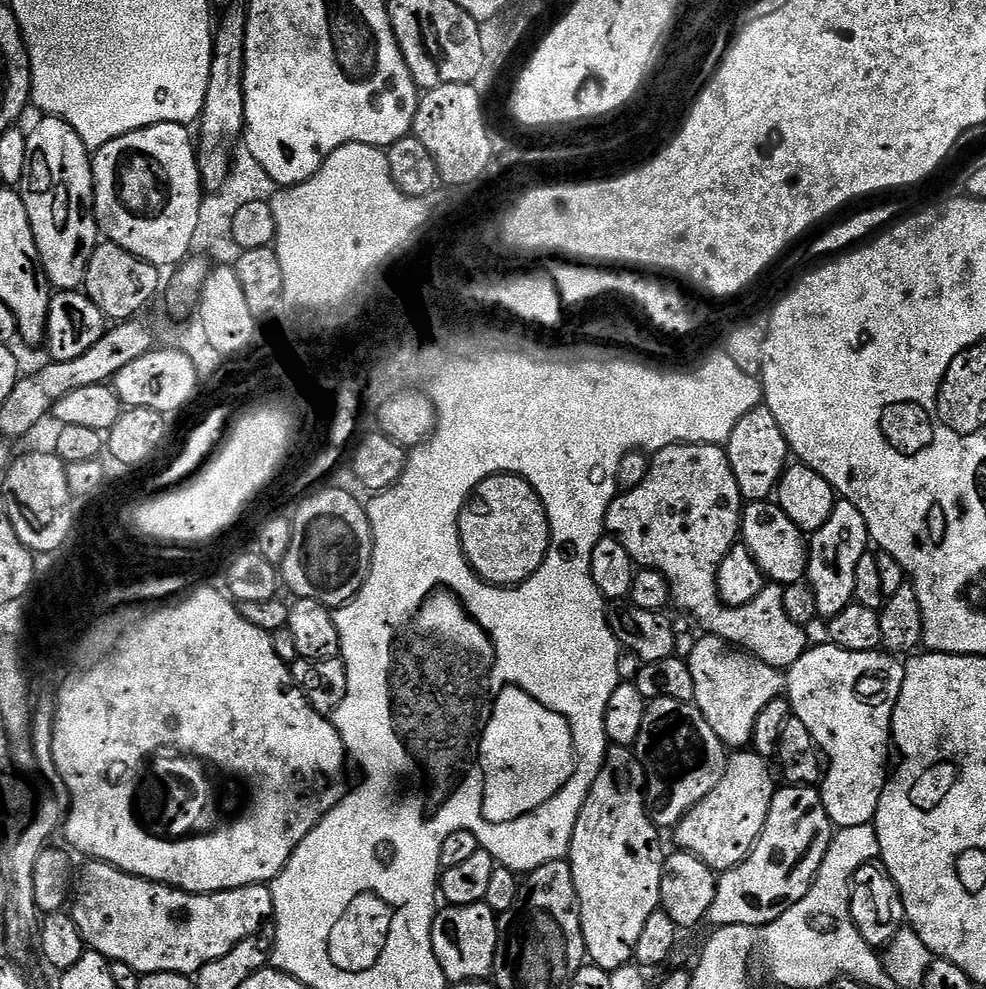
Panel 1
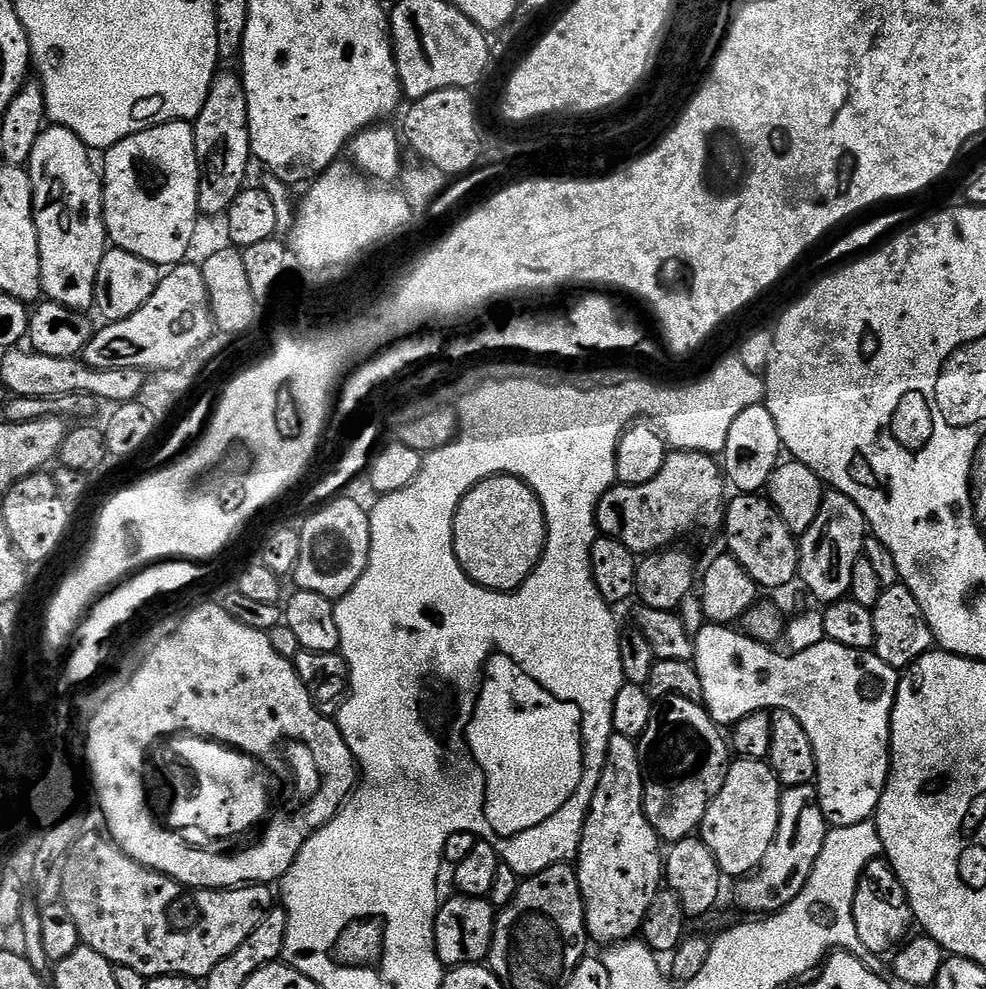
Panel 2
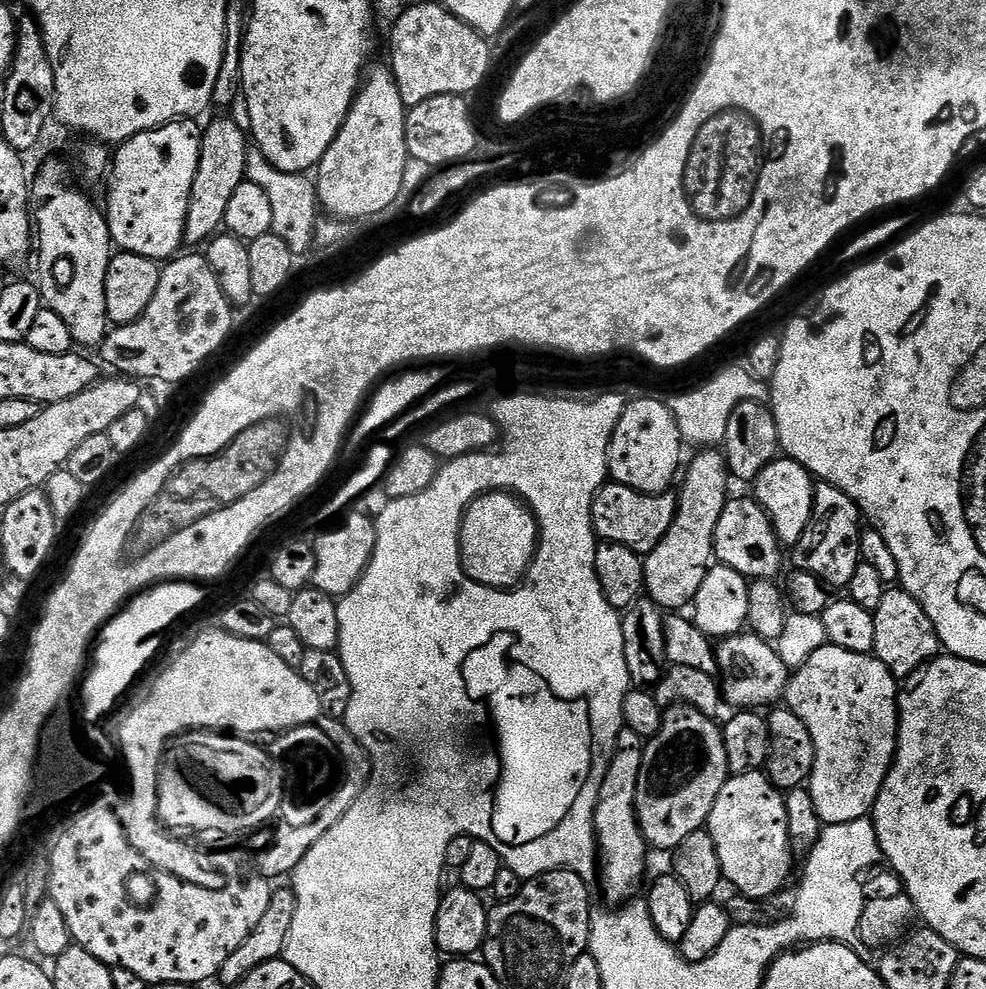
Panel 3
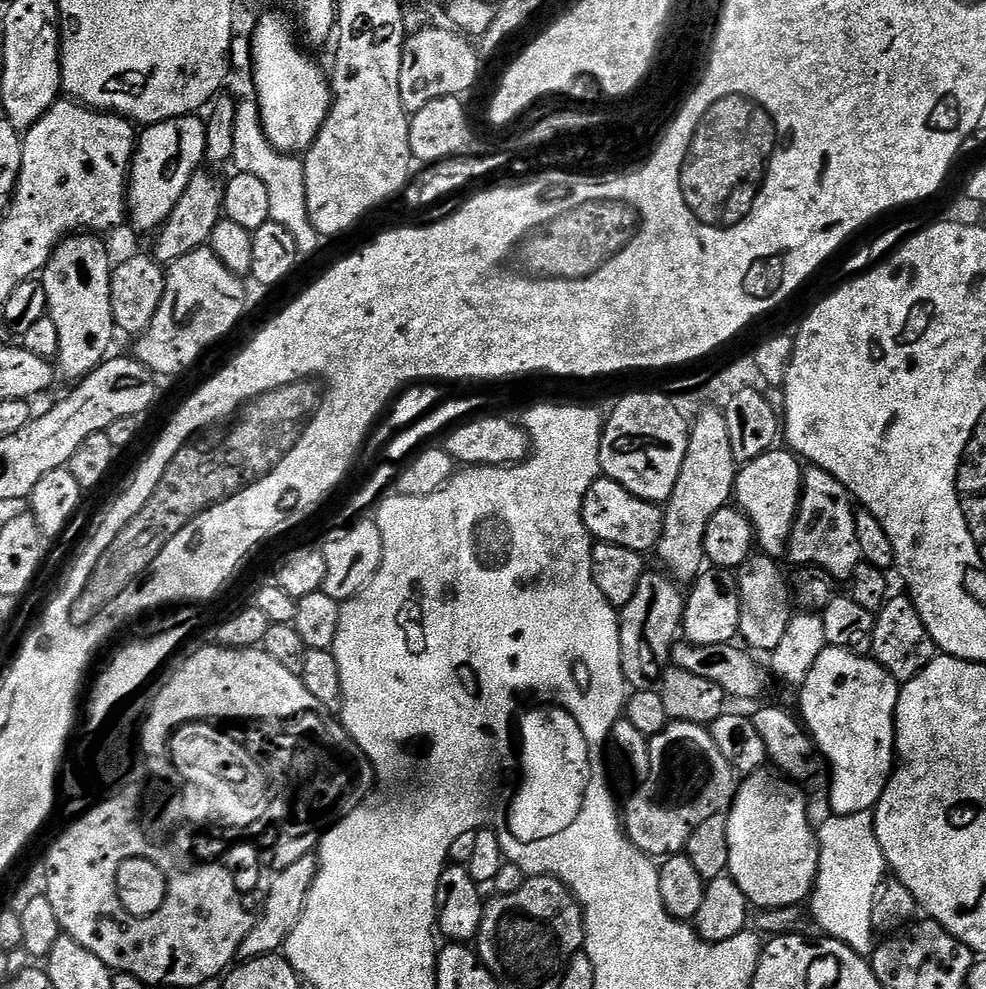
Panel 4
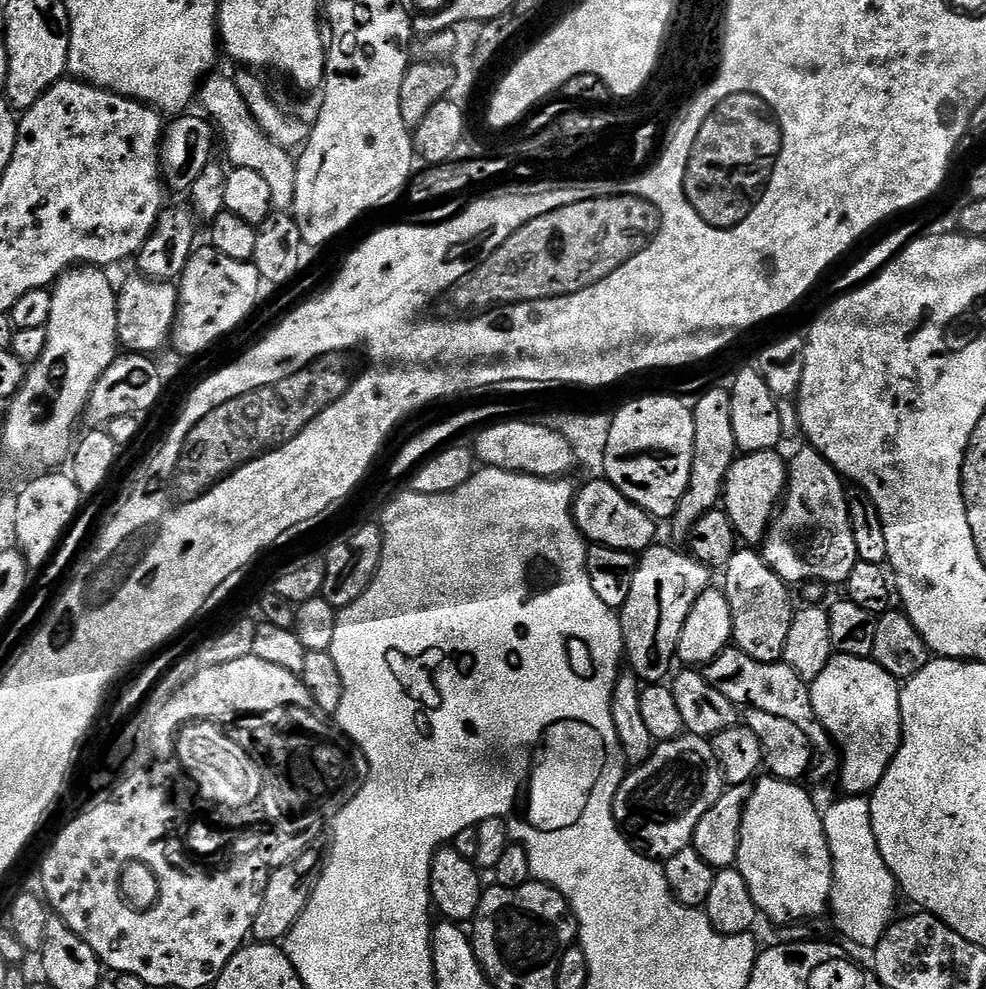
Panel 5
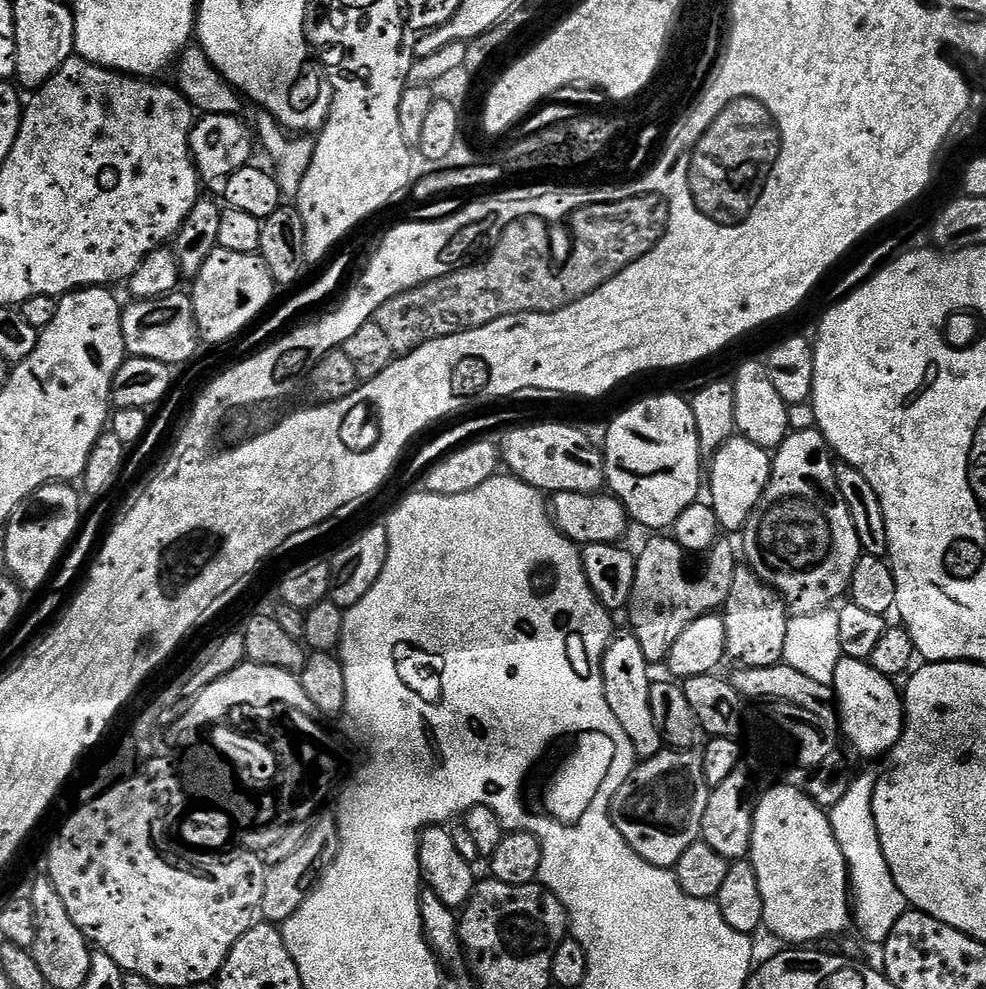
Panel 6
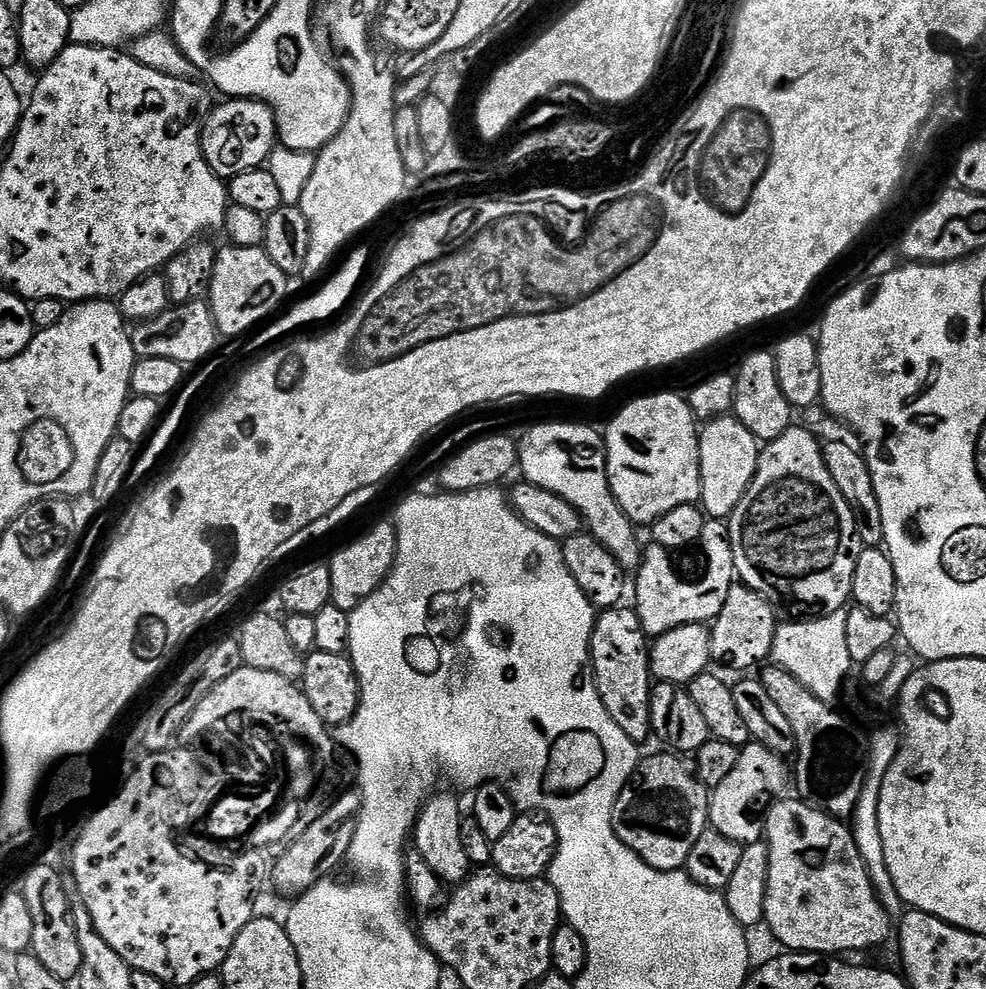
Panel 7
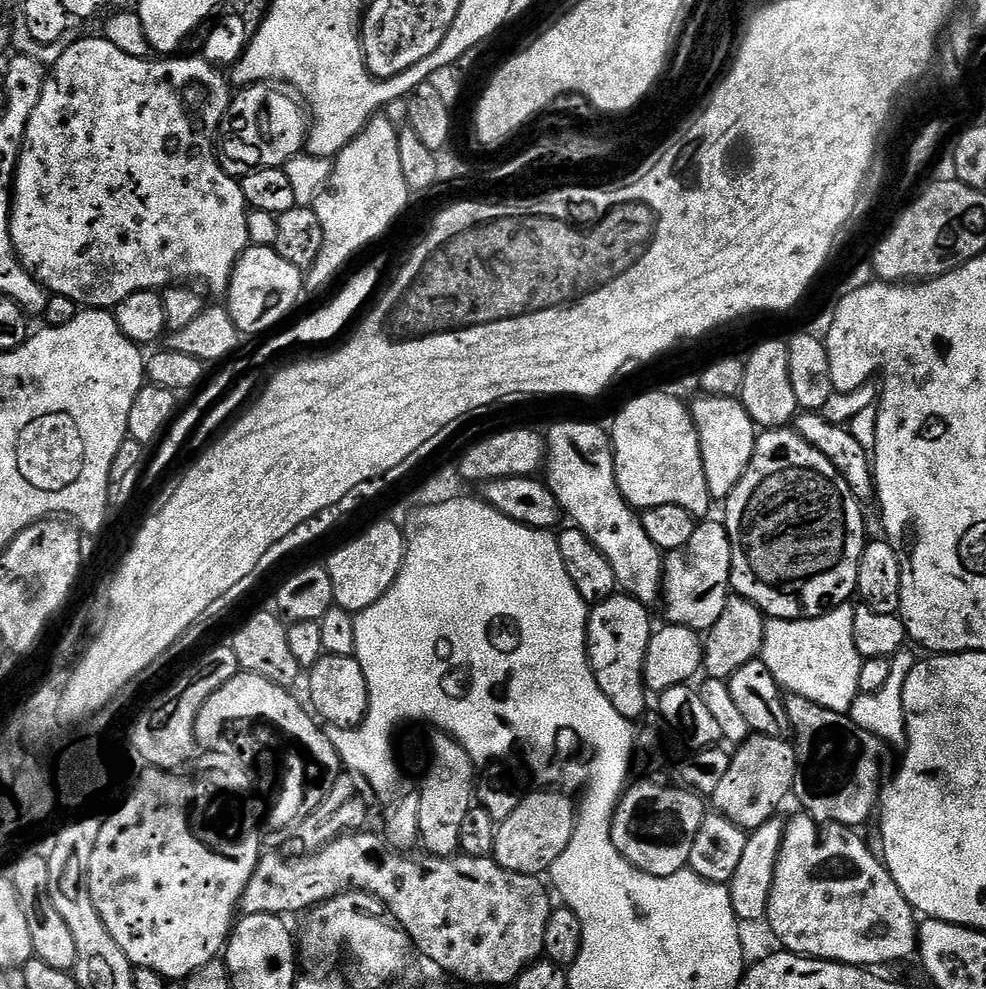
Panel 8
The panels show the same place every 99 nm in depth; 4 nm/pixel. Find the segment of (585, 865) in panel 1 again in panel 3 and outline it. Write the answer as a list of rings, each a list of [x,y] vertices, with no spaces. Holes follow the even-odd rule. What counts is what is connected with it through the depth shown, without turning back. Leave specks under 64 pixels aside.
[[[627,730],[621,731],[616,740],[619,751],[608,763],[602,786],[598,790],[598,802],[594,814],[596,846],[598,849],[598,885],[609,900],[609,905],[623,906],[637,895],[644,880],[644,867],[648,864],[650,845],[645,842],[636,820],[636,783],[642,770],[645,741]]]

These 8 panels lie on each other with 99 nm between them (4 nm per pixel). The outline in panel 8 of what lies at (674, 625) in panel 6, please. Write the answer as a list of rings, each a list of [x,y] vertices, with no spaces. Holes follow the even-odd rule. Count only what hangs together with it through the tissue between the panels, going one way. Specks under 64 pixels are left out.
[[[719,519],[697,523],[690,542],[666,560],[666,600],[668,624],[681,624],[701,634],[714,627],[726,608],[732,583],[732,543],[728,527]]]

